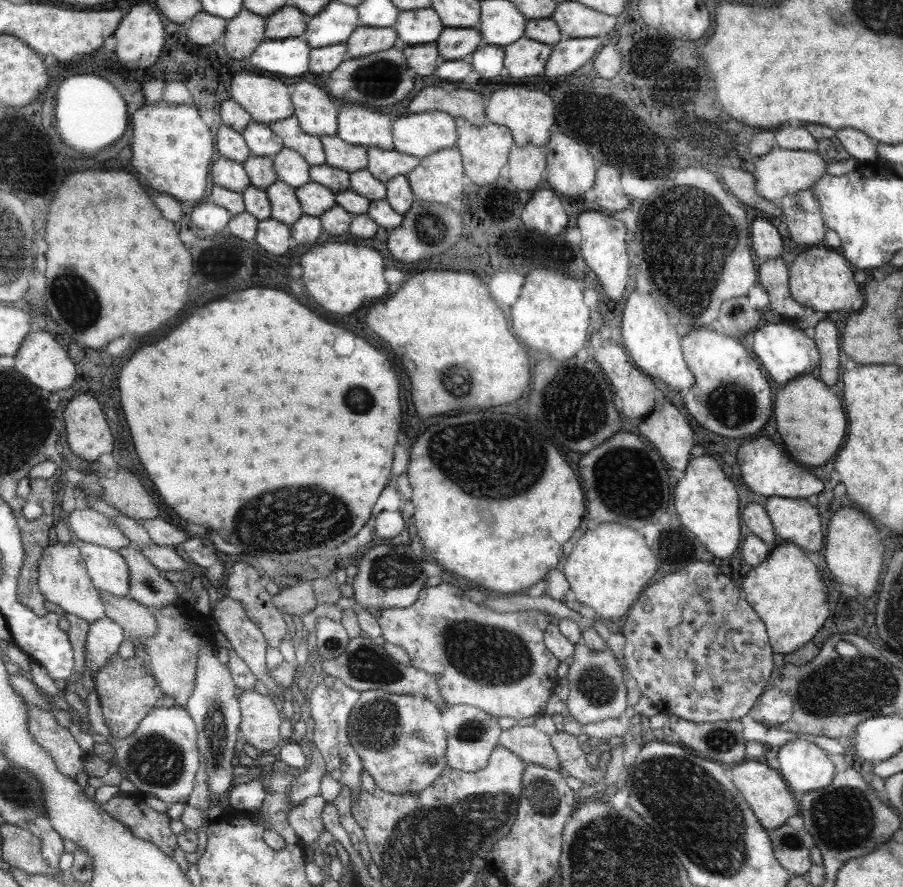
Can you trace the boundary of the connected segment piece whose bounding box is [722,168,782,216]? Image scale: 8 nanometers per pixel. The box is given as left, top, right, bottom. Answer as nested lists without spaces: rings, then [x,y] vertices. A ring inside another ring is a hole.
[[[724,168],[722,170],[722,178],[728,186],[728,190],[738,197],[746,206],[762,210],[766,214],[772,216],[780,216],[781,208],[776,206],[770,200],[766,200],[757,190],[757,180],[752,174],[742,172],[742,170],[734,170],[734,168]]]

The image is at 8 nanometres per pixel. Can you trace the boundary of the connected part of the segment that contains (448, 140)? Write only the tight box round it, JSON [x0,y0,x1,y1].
[394,112,459,159]

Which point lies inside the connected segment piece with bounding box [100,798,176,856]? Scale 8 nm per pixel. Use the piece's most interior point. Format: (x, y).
(153, 827)

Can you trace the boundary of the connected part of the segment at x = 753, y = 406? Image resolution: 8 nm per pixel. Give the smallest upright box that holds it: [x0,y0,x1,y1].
[682,326,772,438]

